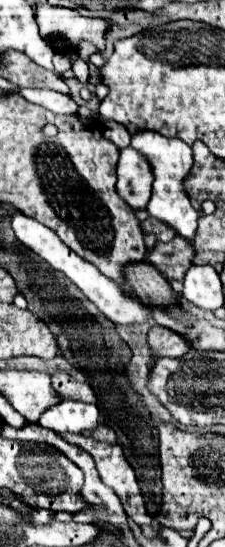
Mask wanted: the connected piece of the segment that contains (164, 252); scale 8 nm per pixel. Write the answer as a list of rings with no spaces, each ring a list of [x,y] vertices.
[[[177,235],[169,243],[157,243],[157,249],[149,253],[149,261],[165,273],[169,281],[183,281],[187,269],[193,265],[195,247],[185,237]]]

